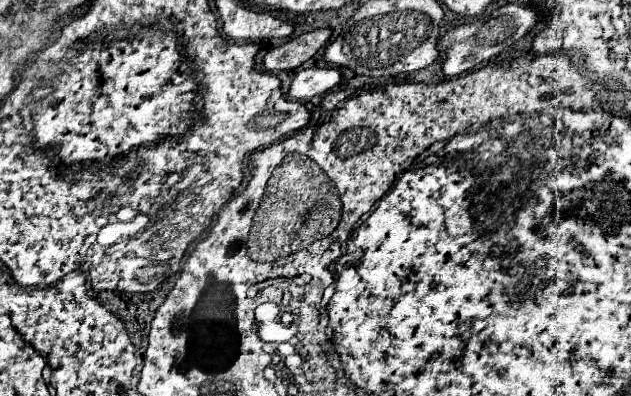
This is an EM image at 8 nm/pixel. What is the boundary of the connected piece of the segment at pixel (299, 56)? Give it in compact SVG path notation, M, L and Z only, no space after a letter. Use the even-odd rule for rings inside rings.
M316 29L316 31L304 33L300 37L294 37L290 41L286 41L284 45L272 47L264 55L262 67L264 67L264 71L272 71L272 73L294 71L304 61L308 61L320 47L324 47L328 37L330 37L330 29Z

